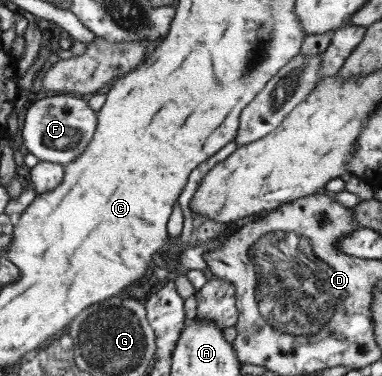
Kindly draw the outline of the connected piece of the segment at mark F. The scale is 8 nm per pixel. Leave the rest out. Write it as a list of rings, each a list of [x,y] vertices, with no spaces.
[[[53,94],[39,98],[25,111],[20,130],[22,143],[37,159],[65,166],[88,146],[98,122],[97,116],[98,112],[91,110],[87,102],[77,96]]]

